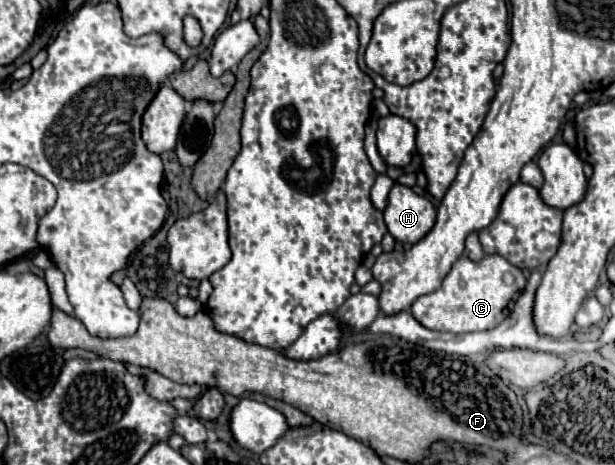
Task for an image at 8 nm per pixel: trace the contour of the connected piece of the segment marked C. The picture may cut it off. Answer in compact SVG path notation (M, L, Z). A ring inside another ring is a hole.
M500 254L484 256L474 262L468 256L460 256L452 270L446 274L442 286L430 294L420 296L412 306L412 316L430 330L442 332L484 332L496 328L508 314L510 304L518 300L526 288L526 276L520 268L504 260Z

